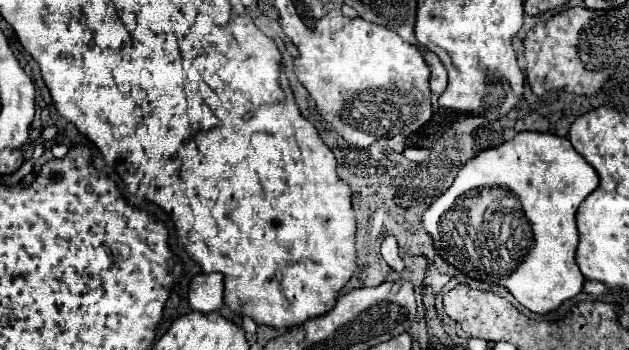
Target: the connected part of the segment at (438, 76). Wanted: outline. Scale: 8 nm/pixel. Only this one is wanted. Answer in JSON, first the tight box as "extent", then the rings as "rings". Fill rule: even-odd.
{"extent":[421,48,447,96],"rings":[[[421,48],[421,50],[423,50],[425,60],[427,60],[429,68],[431,68],[431,94],[441,96],[445,92],[445,88],[447,88],[447,72],[445,72],[441,60],[435,54],[427,52],[425,48]]]}

